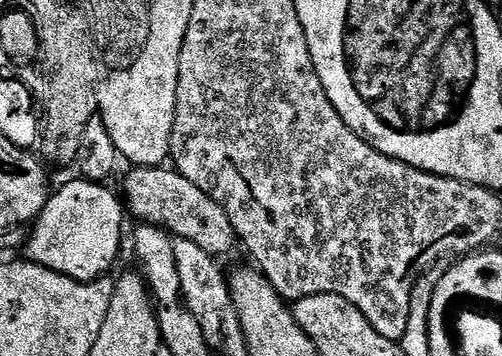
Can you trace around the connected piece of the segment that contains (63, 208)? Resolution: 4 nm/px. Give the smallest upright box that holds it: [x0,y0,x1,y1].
[27,178,126,284]

